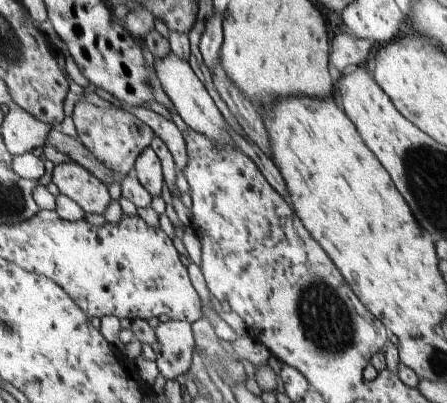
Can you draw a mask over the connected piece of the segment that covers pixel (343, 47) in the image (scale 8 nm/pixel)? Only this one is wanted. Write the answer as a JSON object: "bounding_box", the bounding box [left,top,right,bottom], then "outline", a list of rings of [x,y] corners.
{"bounding_box":[329,32,375,75],"outline":[[[342,32],[333,39],[329,61],[331,65],[335,65],[335,69],[345,75],[346,71],[353,67],[366,65],[369,53],[375,53],[373,47],[375,47],[375,42],[362,40],[348,32]]]}

